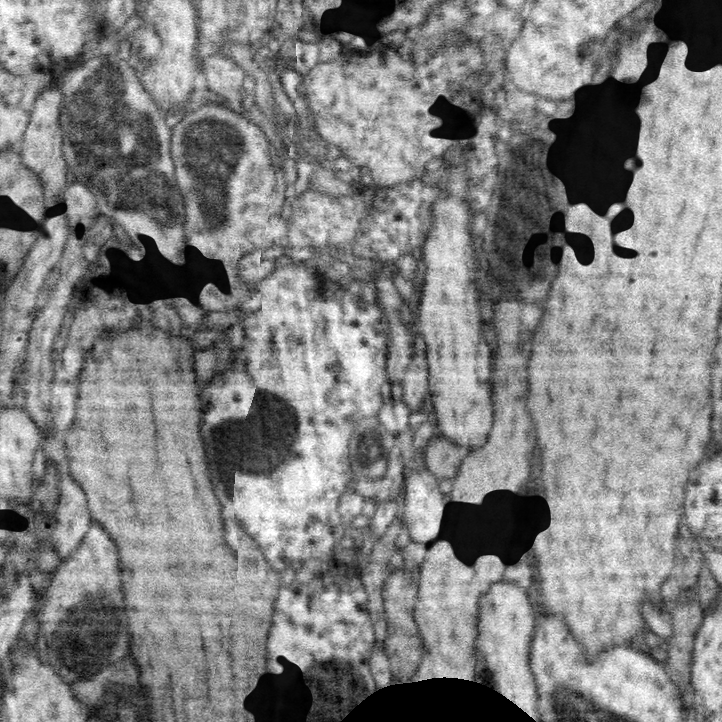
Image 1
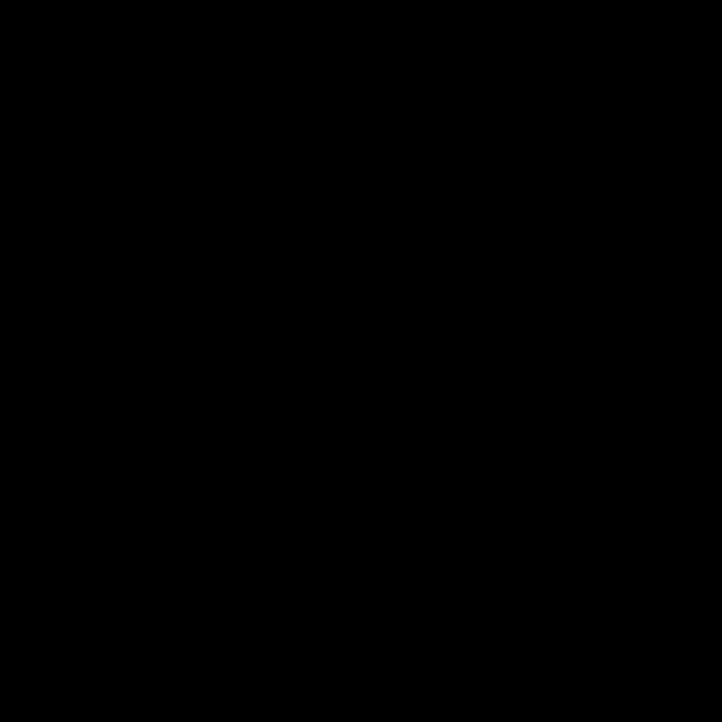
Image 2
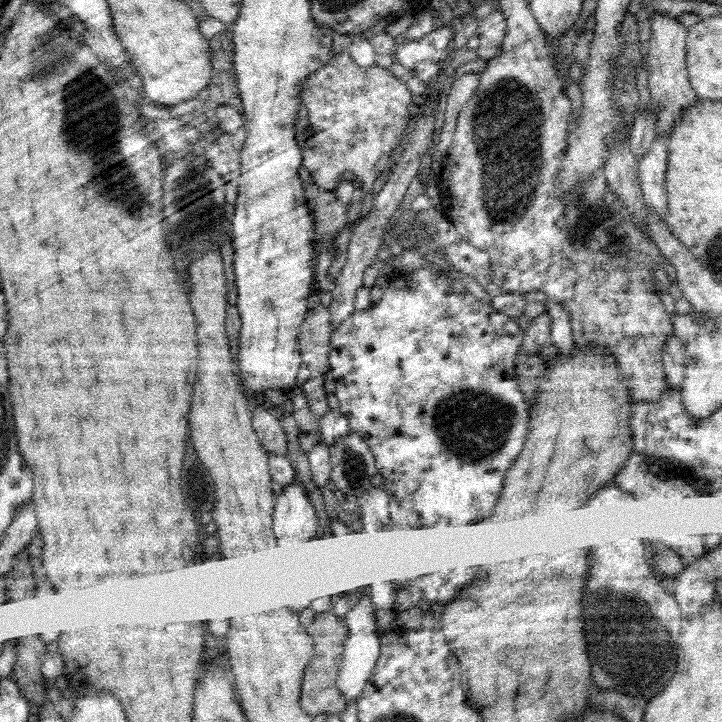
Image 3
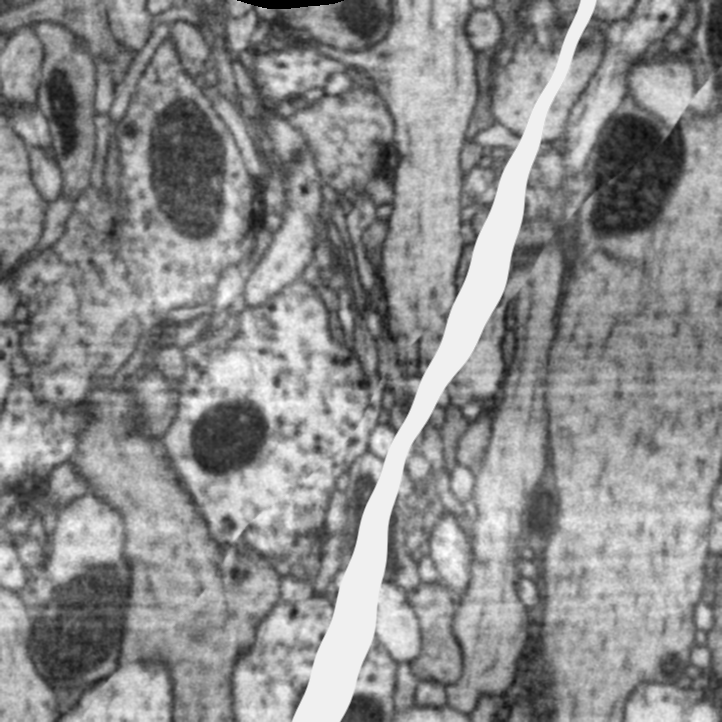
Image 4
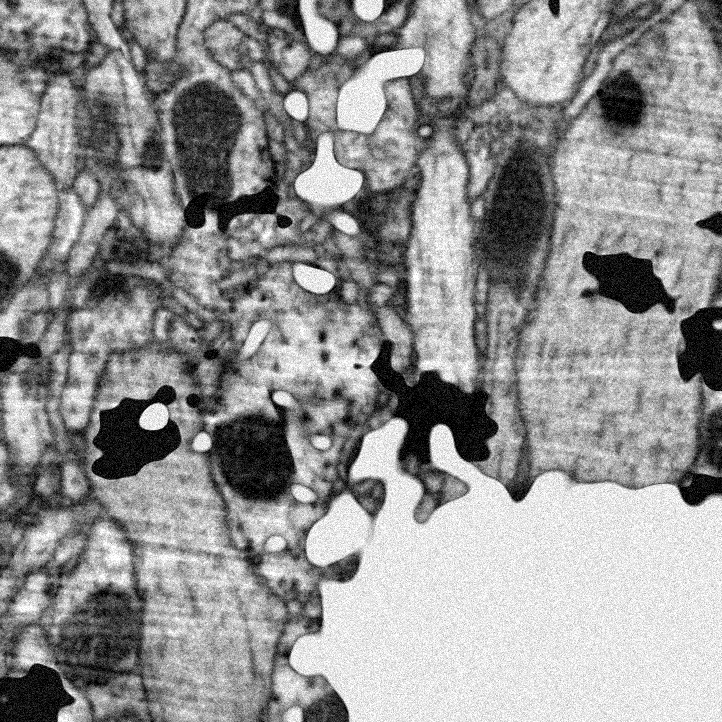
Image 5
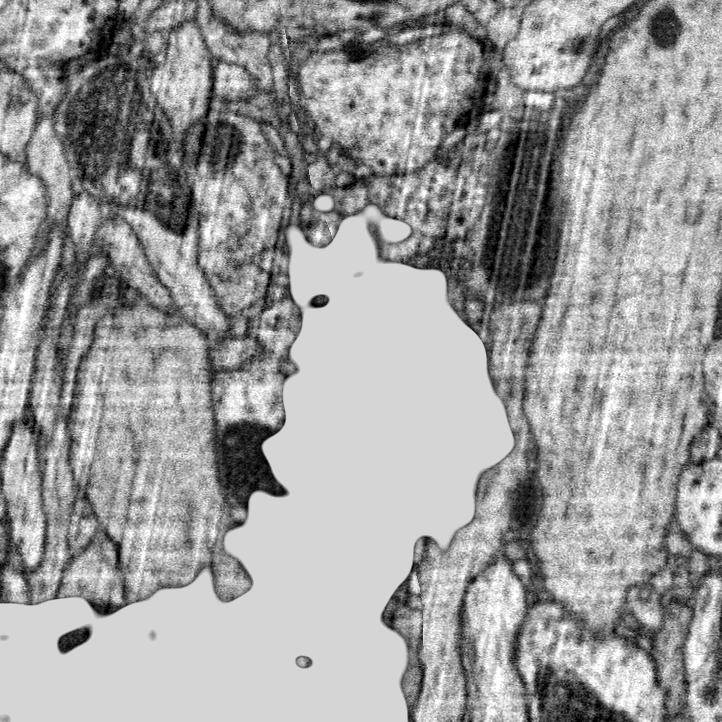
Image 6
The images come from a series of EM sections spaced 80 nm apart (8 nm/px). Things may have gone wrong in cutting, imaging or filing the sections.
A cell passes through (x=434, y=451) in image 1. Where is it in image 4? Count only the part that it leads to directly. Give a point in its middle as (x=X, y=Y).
(x=474, y=444)

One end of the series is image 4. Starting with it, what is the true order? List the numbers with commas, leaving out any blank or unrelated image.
4, 3, 5, 1, 6

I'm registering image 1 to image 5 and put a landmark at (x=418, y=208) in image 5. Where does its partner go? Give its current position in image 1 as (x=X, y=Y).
(x=427, y=209)

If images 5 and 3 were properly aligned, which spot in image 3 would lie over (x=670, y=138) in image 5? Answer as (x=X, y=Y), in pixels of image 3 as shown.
(x=41, y=131)

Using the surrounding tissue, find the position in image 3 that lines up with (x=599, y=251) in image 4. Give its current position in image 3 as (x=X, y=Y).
(x=144, y=232)

